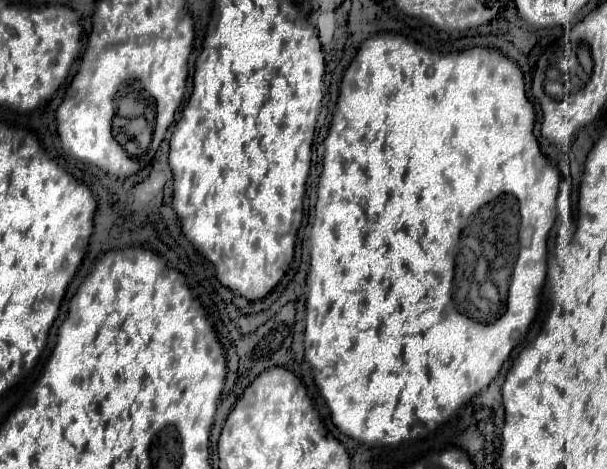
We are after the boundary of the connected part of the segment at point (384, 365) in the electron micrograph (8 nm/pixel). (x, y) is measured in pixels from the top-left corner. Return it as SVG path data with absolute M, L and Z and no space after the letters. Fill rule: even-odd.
M394 33L374 35L362 43L356 57L348 65L348 69L342 77L342 83L338 83L336 92L339 91L339 86L340 95L338 95L336 111L332 117L328 137L324 139L326 151L323 149L320 156L316 149L312 149L312 162L304 199L304 215L296 239L295 251L302 249L302 256L295 278L289 289L284 291L277 302L265 312L247 316L240 314L235 305L232 305L232 309L230 307L227 309L230 318L241 333L252 333L272 318L288 301L293 301L296 307L294 327L300 327L298 321L302 319L302 327L305 327L306 330L304 331L304 349L306 349L304 357L314 367L312 369L314 381L330 407L334 425L340 429L340 433L352 437L360 443L366 443L366 445L374 445L374 447L398 445L400 441L414 439L418 435L426 435L426 433L434 431L440 423L448 421L458 411L458 407L464 405L472 395L486 389L490 385L490 381L502 369L504 361L510 357L510 351L516 347L516 337L518 337L519 343L525 338L530 323L536 315L538 295L540 295L540 289L546 279L546 239L548 239L548 231L556 219L556 193L558 193L561 174L559 169L556 169L556 166L543 153L540 153L538 141L532 133L536 115L534 115L532 103L526 99L526 87L524 87L524 77L522 77L520 67L516 67L506 55L502 55L494 47L472 47L472 49L458 51L458 53L438 55L422 45L410 43L402 35L394 35ZM500 193L512 193L520 201L520 221L526 223L526 231L522 233L522 239L520 239L520 249L518 249L518 237L510 237L510 245L508 245L508 239L504 243L504 241L500 241L500 235L494 237L494 233L490 233L490 237L486 235L486 251L468 251L468 249L464 249L464 247L468 247L468 243L456 245L460 231L466 225L466 219L476 209L480 209L484 203L498 197ZM454 251L460 251L460 257L464 257L464 275L460 275L460 279L456 279L456 281L464 283L464 289L470 293L468 295L470 303L462 303L462 287L452 287ZM516 259L518 259L518 289L508 289L506 311L504 311L502 267L504 269L512 267L512 263Z

